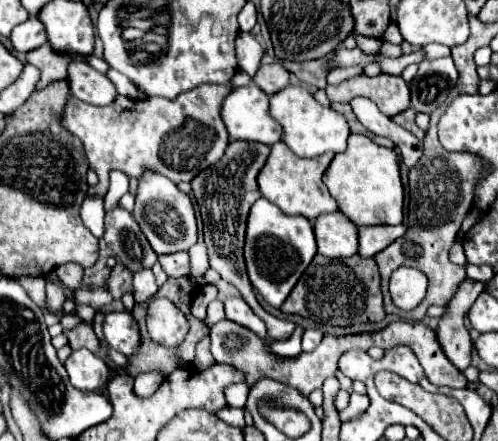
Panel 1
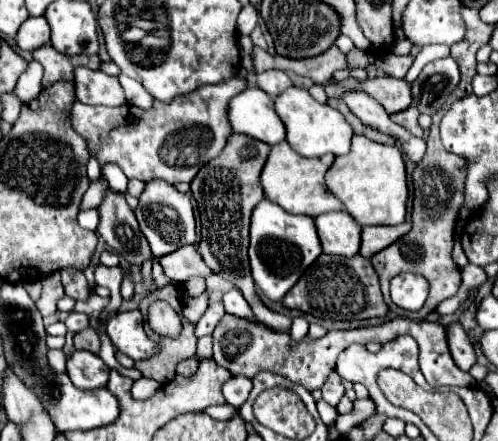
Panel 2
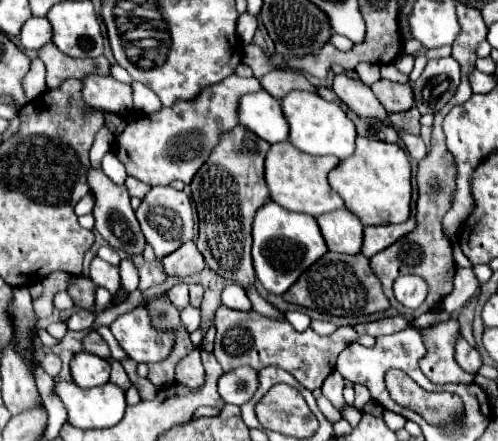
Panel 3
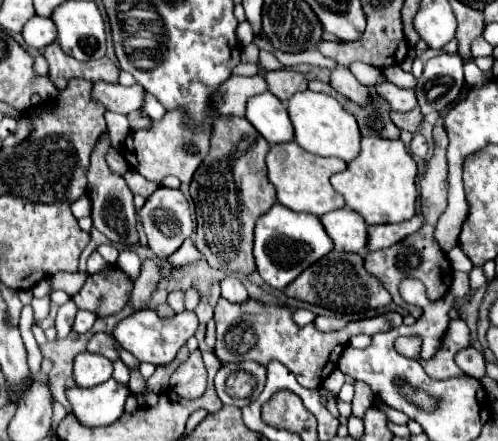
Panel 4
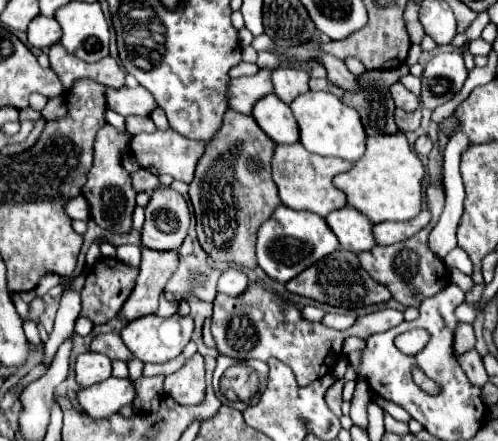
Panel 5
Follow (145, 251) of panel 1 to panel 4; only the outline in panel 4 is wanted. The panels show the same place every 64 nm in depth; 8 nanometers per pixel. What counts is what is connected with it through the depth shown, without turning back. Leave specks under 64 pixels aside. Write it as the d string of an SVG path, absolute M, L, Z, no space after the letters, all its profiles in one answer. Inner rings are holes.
M102 132L94 150L92 150L92 164L88 168L88 188L86 196L92 202L92 222L94 226L106 234L112 242L118 242L126 248L132 248L134 242L138 242L138 232L136 232L136 208L134 208L134 194L130 192L126 180L118 174L114 174L108 168L106 154L110 150L110 136L108 132Z

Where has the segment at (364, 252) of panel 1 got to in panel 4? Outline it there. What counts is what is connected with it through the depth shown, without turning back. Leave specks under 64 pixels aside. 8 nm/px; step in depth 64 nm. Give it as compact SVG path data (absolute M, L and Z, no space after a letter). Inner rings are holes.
M416 214L414 218L400 222L400 224L380 224L380 226L368 226L368 248L366 250L382 250L388 248L406 236L420 230L424 224L424 216Z

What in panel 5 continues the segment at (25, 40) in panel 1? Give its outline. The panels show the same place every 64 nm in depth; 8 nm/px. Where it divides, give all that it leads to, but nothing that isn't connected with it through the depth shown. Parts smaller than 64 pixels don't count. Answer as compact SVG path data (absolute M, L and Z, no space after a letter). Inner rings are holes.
M40 14L28 26L28 42L34 48L48 50L50 46L58 44L60 38L62 38L62 28L56 22L56 18L48 18L48 16Z

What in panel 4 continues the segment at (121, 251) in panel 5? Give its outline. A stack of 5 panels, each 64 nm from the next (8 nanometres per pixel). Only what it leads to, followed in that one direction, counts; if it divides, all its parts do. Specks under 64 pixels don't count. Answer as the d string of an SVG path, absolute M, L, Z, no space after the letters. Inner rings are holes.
M120 250L120 256L118 256L118 268L120 270L124 270L132 280L136 278L136 274L140 274L140 258L138 258L138 254L134 252L134 250Z

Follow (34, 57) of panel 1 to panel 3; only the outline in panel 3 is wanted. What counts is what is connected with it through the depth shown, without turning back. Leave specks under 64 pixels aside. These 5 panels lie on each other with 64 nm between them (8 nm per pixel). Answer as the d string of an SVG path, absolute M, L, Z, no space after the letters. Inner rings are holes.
M46 44L40 48L40 58L46 64L46 86L58 88L68 78L86 78L90 74L108 76L110 74L110 62L100 56L96 60L76 60L70 56L64 56L56 44Z

